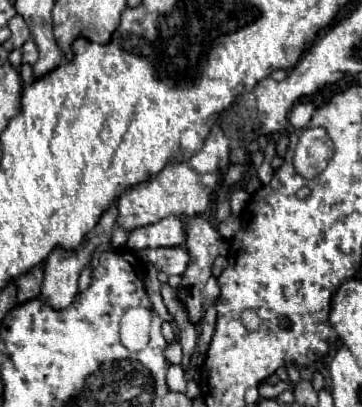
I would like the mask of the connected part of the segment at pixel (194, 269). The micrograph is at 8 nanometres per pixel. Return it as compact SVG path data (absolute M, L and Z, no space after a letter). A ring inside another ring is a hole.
M191 217L187 221L187 227L185 227L185 235L187 235L187 241L185 241L185 249L189 253L189 265L181 277L181 283L179 287L175 287L175 297L183 303L187 315L189 315L189 321L193 325L197 325L201 319L203 319L203 287L207 283L207 279L211 277L211 267L213 267L213 261L215 257L221 253L221 235L219 231L203 217Z

